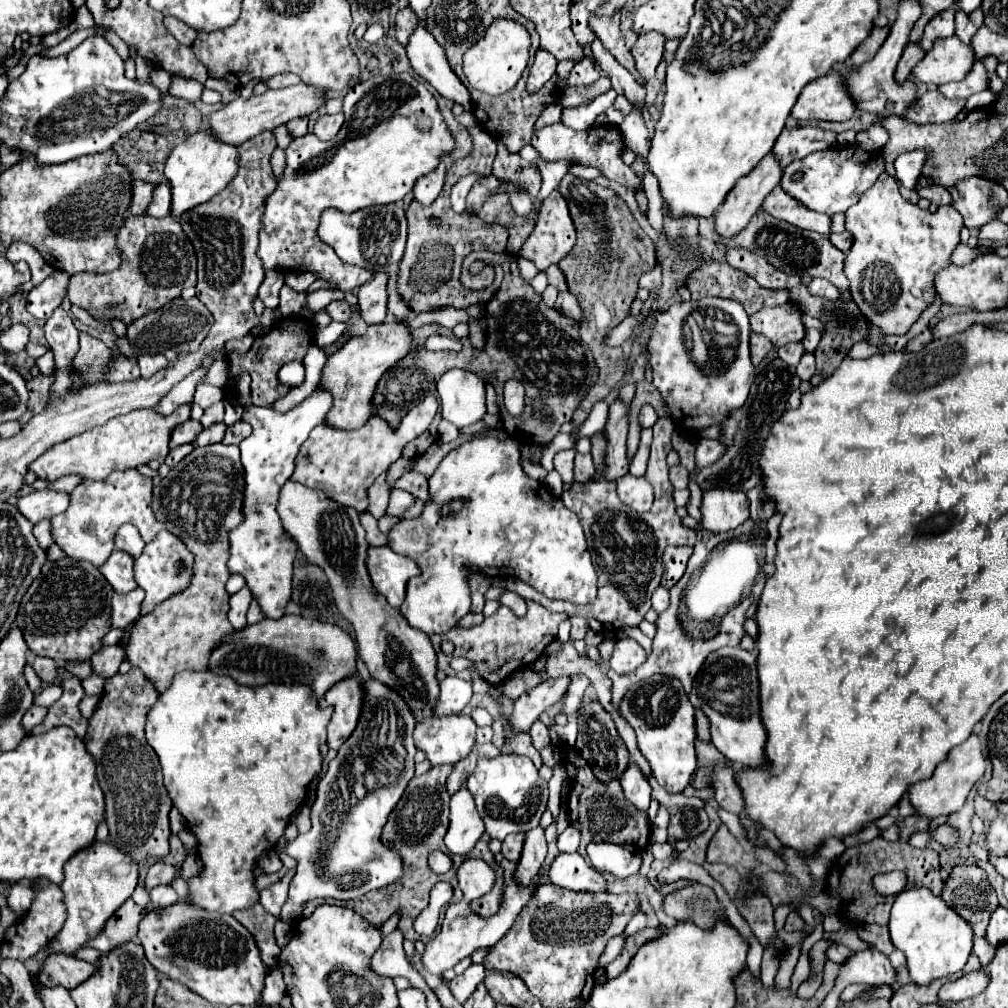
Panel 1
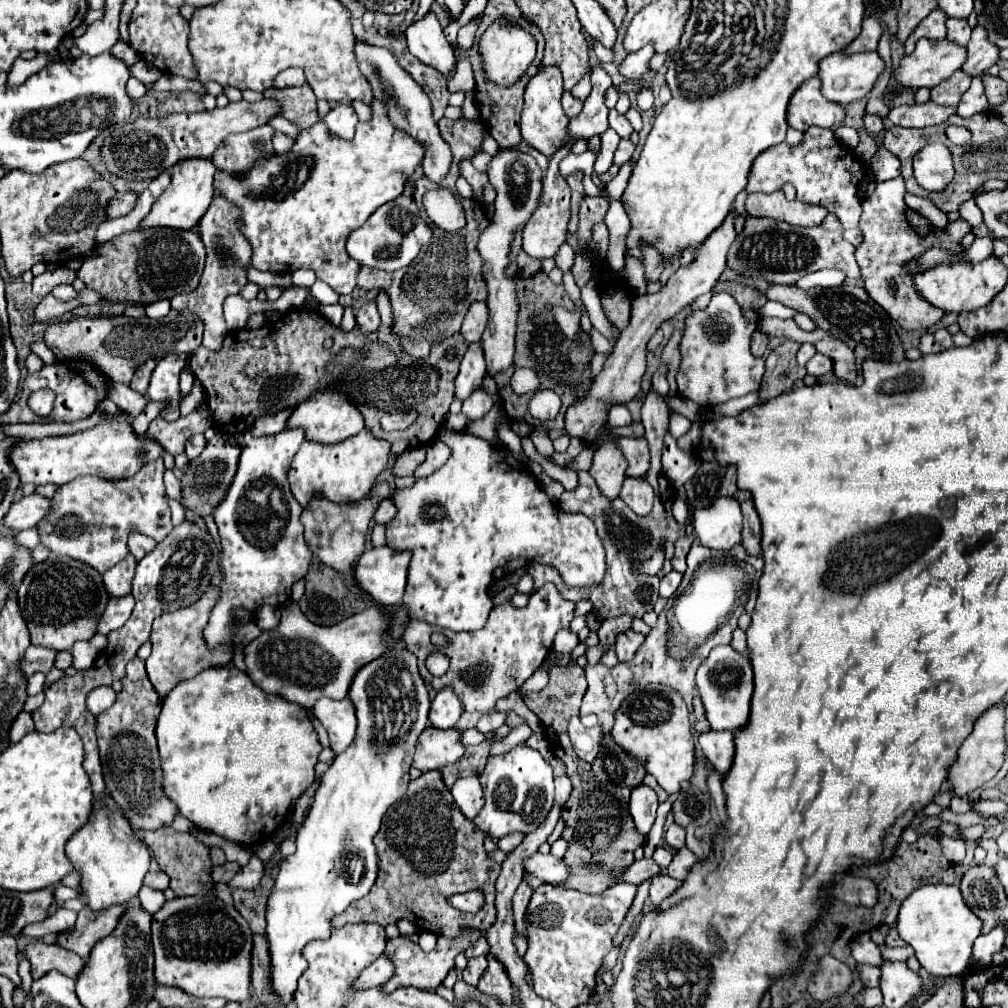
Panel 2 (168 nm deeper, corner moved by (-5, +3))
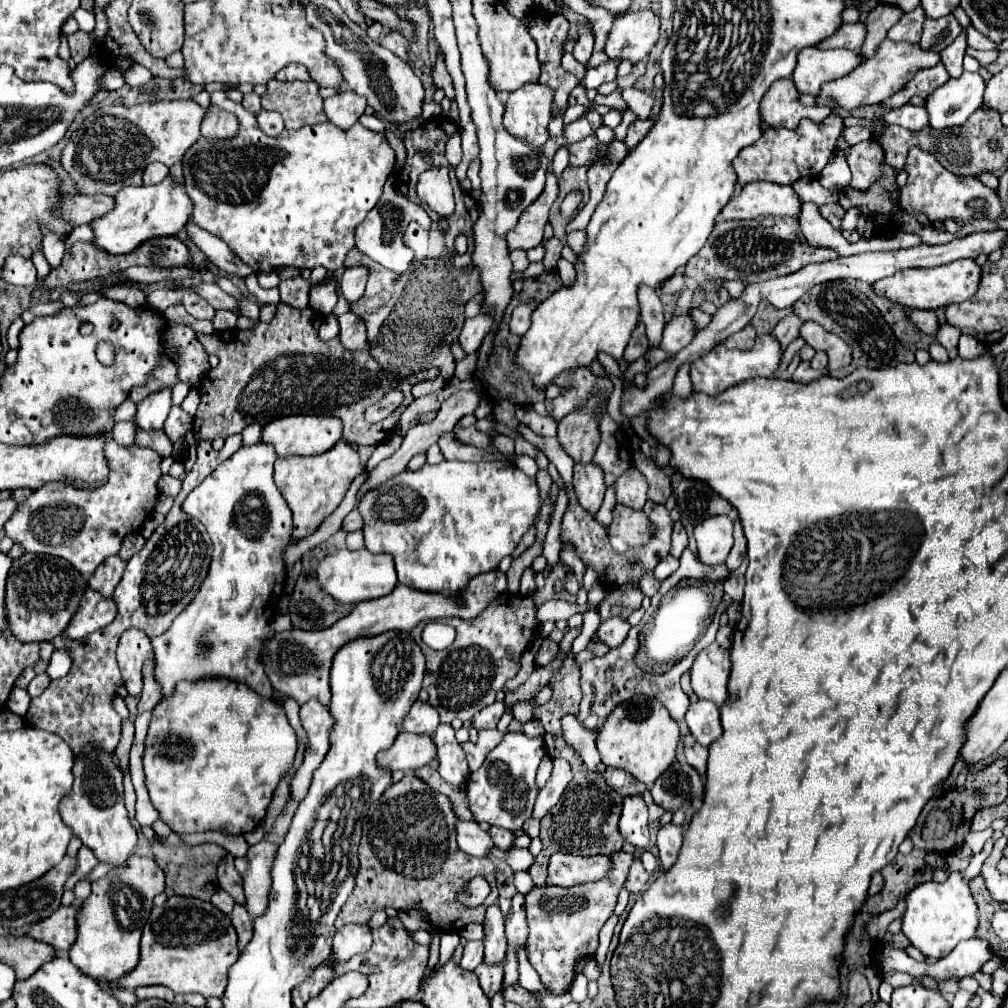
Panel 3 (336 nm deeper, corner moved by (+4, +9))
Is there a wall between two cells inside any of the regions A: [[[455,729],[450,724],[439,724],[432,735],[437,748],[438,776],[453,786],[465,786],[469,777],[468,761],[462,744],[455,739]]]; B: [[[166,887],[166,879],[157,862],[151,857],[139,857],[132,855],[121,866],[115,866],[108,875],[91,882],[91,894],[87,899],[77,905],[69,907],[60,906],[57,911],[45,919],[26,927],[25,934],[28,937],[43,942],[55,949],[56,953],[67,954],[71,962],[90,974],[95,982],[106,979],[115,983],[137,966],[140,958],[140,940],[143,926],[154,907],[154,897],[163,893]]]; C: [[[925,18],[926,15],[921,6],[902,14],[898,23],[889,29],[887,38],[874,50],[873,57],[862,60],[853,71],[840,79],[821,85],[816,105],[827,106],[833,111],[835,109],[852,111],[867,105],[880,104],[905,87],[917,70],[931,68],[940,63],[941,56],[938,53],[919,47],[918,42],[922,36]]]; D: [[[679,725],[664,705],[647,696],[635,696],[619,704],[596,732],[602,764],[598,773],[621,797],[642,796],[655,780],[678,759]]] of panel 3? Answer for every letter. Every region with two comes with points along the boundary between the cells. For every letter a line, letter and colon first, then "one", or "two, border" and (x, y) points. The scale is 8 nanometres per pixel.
A: one
B: two, border (77, 905), (75, 916), (76, 937), (71, 948), (65, 953)
C: two, border (887, 38), (902, 40), (917, 44)
D: two, border (602, 764), (628, 772), (649, 788)

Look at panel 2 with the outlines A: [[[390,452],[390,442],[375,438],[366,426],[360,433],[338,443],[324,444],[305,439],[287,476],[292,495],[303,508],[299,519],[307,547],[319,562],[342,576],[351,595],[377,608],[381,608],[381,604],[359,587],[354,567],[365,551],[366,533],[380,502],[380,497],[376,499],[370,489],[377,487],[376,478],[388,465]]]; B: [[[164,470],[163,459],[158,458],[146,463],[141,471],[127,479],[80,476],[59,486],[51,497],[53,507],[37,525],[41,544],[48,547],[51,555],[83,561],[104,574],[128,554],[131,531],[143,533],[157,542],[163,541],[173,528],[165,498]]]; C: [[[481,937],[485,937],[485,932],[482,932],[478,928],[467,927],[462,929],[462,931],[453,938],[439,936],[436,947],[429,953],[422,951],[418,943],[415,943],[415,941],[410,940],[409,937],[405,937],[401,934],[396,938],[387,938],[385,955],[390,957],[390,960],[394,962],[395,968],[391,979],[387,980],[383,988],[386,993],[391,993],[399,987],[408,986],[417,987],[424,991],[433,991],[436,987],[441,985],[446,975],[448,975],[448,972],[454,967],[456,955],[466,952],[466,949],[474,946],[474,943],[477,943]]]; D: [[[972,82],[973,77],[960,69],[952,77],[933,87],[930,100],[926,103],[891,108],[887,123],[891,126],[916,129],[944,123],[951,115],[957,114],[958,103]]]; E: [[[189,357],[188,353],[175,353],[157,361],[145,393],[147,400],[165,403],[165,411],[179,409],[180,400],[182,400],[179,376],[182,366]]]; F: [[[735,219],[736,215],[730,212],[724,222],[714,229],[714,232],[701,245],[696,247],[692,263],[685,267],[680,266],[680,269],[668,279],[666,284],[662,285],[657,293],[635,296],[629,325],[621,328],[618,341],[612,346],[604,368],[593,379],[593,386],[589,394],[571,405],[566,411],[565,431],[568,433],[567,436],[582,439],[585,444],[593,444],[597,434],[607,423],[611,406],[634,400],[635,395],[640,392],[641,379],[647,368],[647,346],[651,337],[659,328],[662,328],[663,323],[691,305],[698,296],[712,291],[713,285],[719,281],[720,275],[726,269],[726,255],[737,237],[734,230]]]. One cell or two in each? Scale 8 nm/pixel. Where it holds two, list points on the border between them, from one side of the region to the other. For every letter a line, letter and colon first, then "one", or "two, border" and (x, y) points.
A: two, border (372, 494), (357, 501), (334, 502), (317, 491), (309, 497), (303, 508)
B: one
C: one
D: two, border (930, 100), (939, 104), (956, 106)
E: one
F: one

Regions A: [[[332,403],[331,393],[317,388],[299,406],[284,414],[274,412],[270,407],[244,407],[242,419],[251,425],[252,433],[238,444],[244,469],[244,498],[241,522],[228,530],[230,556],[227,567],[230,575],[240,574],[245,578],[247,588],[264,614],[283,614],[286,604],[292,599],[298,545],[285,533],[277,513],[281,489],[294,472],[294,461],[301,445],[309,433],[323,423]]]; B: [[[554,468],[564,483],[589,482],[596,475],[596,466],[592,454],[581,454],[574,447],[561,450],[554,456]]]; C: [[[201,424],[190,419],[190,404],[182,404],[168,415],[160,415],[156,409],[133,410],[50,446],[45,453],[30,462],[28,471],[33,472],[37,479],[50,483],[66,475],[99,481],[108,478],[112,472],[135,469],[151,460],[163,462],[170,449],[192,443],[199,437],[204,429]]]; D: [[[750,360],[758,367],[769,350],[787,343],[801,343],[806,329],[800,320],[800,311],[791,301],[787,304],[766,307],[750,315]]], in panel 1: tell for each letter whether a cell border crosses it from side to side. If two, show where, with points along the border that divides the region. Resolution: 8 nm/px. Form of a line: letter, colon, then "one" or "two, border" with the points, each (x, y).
A: one
B: two, border (576, 452), (572, 465), (572, 477), (574, 480)
C: two, border (189, 419), (185, 419), (172, 428), (168, 440), (170, 448)
D: two, border (750, 331), (752, 330), (764, 335), (773, 347)

